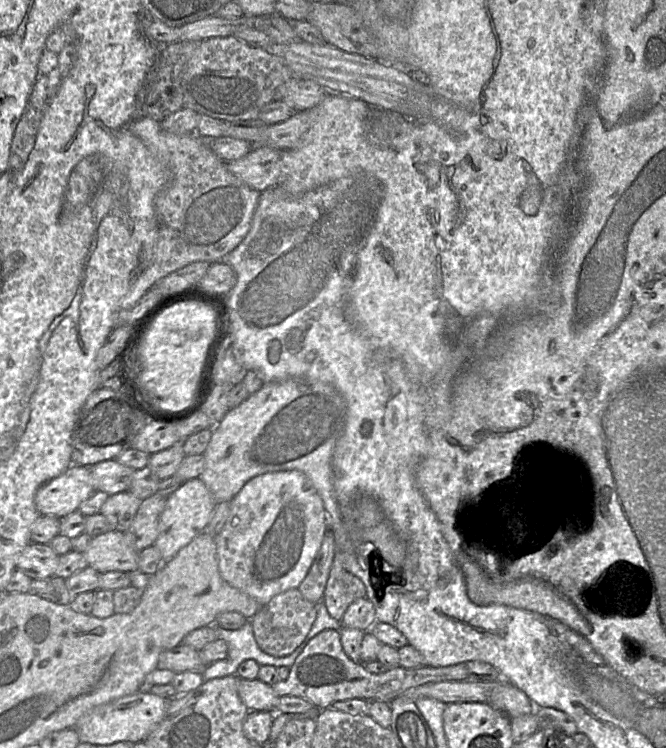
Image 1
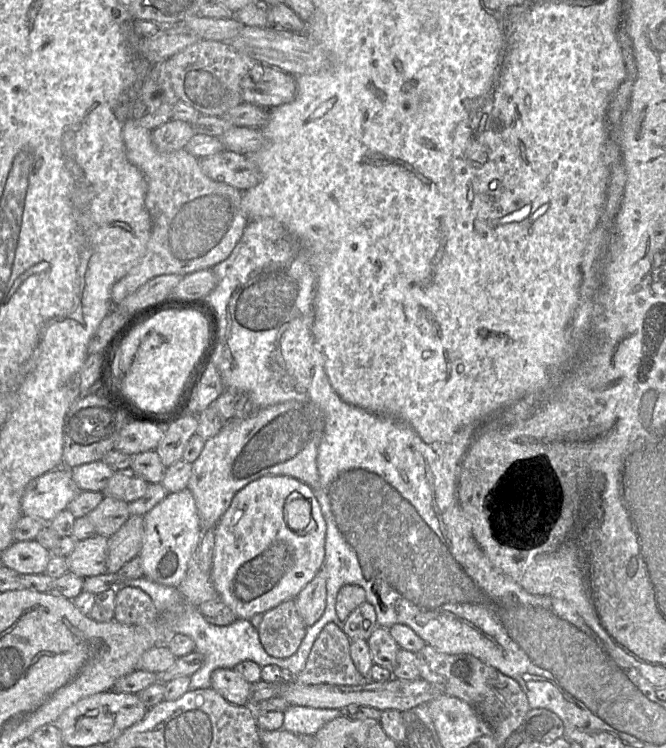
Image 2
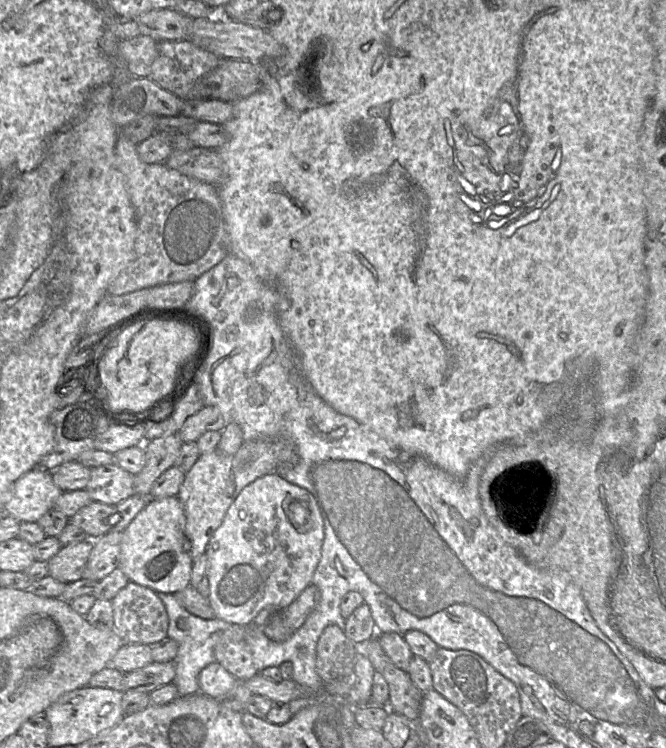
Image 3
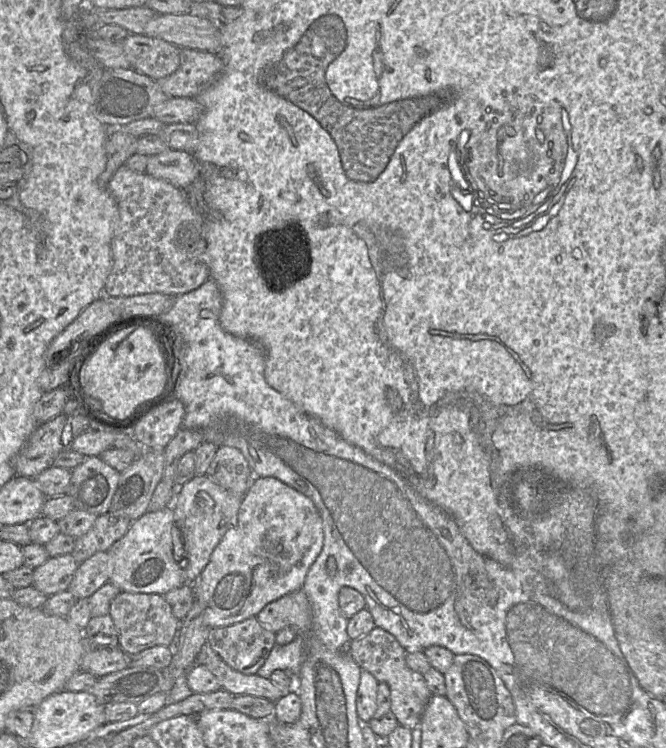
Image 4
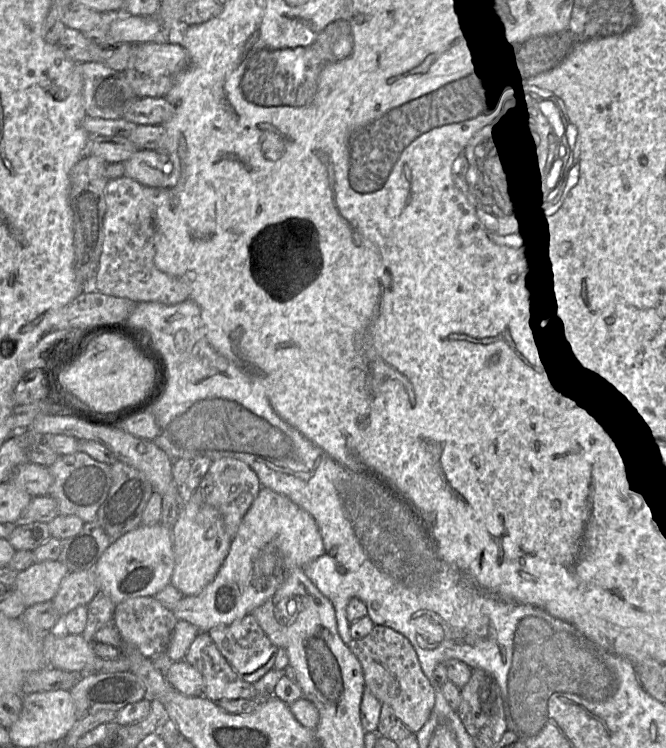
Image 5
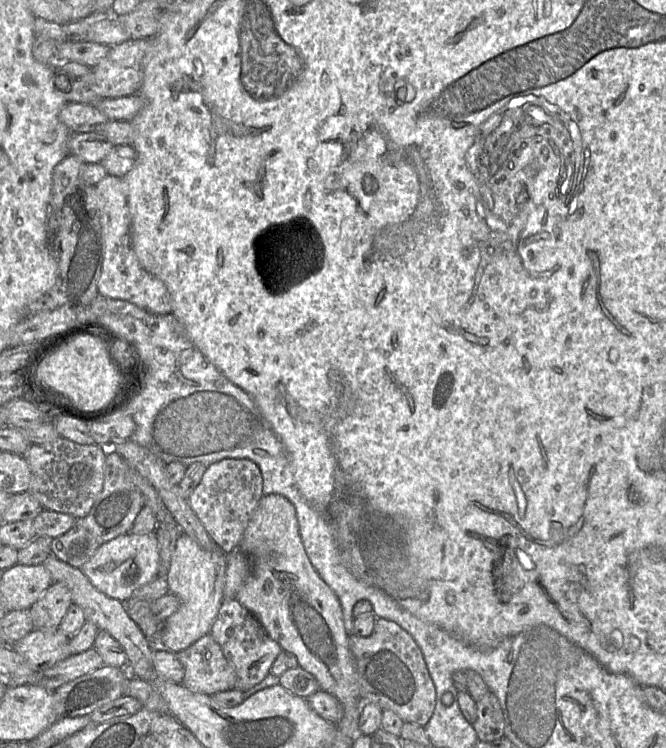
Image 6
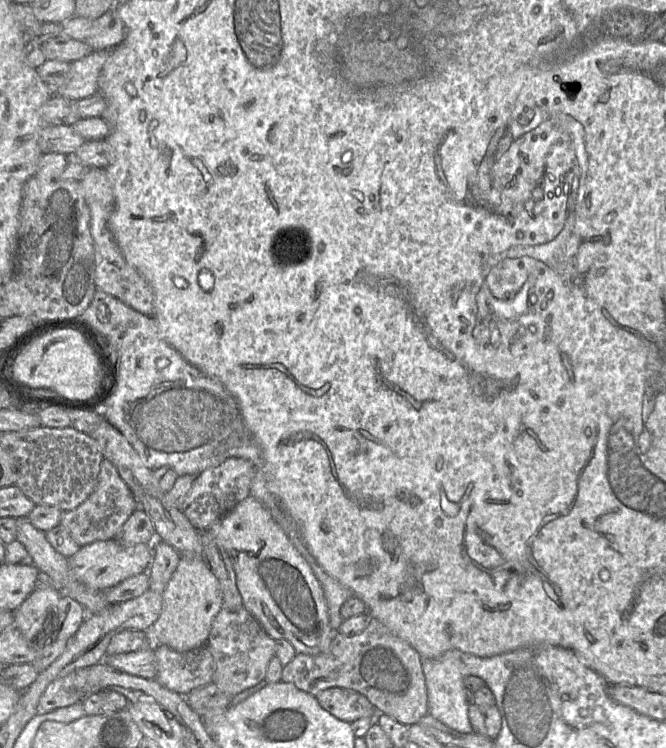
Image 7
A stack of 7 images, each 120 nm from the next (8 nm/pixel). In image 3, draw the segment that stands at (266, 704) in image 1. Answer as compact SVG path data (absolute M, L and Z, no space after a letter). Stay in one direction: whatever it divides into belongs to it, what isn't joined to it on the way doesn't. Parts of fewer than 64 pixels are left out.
M221 664L207 665L198 677L200 692L216 700L223 699L239 683Z

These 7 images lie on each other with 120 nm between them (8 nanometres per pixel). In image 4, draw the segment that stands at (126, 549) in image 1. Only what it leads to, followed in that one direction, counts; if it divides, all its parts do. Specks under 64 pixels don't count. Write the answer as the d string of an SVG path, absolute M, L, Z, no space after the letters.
M71 554L49 557L33 569L33 582L37 590L47 596L68 589L79 563Z

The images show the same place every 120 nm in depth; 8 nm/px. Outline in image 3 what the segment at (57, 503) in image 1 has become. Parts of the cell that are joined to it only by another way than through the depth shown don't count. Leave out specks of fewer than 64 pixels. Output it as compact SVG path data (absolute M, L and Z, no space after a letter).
M44 468L30 470L15 481L5 504L5 515L19 522L37 522L54 508L62 492L54 483L51 471Z

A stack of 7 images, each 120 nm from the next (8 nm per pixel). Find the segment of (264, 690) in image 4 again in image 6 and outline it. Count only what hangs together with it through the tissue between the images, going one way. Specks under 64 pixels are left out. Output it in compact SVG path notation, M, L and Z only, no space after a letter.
M210 633L175 654L184 668L182 685L188 690L212 696L235 689L235 671Z

